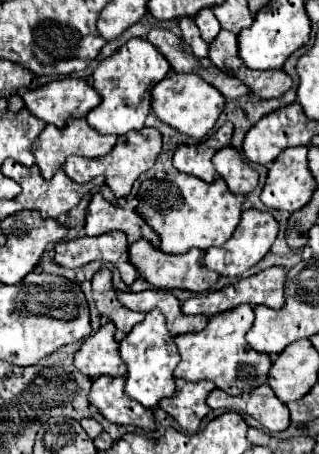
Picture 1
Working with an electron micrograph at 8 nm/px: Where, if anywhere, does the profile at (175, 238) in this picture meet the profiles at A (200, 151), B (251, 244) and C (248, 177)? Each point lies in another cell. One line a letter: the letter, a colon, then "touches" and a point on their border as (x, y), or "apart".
A: touches (196, 176)
B: touches (229, 236)
C: touches (228, 187)

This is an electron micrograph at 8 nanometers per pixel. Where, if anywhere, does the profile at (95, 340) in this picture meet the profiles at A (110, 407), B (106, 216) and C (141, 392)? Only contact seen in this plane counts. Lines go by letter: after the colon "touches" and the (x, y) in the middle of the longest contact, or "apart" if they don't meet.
A: touches (109, 375)
B: apart
C: touches (122, 360)

